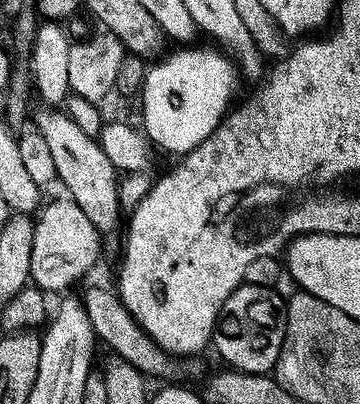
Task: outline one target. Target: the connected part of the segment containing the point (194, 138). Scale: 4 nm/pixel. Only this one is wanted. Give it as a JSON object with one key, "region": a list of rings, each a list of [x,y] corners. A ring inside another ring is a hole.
{"region":[[[192,46],[172,53],[163,64],[151,63],[145,69],[140,91],[141,127],[146,139],[151,145],[159,144],[164,151],[177,154],[190,152],[216,130],[231,107],[230,98],[238,79],[237,67],[223,51],[188,47]]]}

